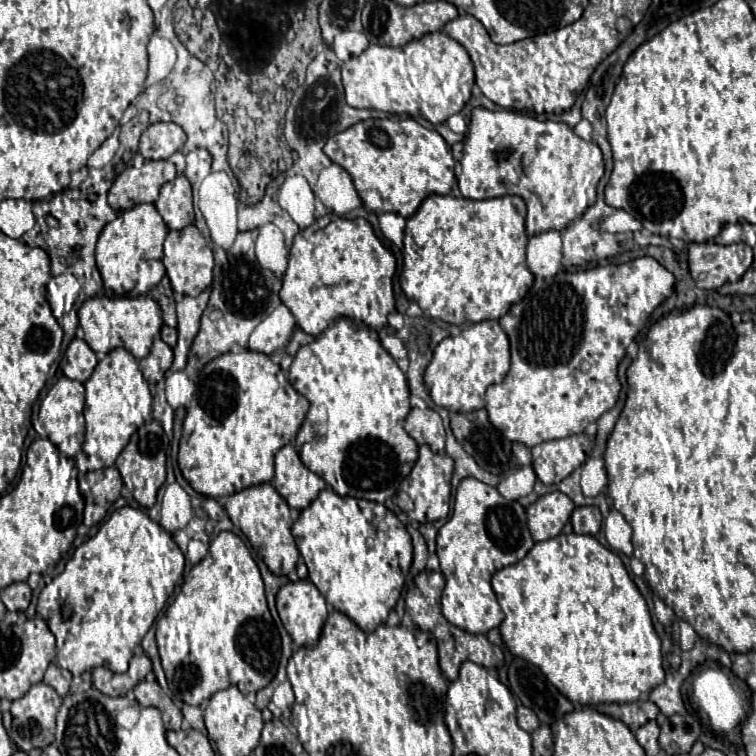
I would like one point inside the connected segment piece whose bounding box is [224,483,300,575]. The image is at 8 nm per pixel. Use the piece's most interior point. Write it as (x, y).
(263, 516)

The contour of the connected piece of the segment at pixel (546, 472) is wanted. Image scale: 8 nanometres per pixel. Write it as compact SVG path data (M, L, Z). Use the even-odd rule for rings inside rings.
M584 433L540 443L532 449L532 467L544 485L558 485L578 469L592 451L592 439Z

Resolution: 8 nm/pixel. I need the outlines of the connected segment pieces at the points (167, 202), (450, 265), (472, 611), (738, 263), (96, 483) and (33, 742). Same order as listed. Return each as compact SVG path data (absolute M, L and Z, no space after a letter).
M178 175L176 179L164 183L160 187L160 197L154 205L168 229L182 229L190 225L194 221L194 207L192 187L186 175Z
M430 195L420 209L408 219L404 231L404 271L400 277L402 291L416 301L424 315L452 325L480 323L500 319L514 303L520 303L534 283L526 263L526 205L520 197L504 195L496 199L464 199L450 195Z
M462 479L456 489L454 515L442 525L436 537L440 569L446 577L442 615L452 625L474 635L486 635L490 629L498 627L504 613L490 587L490 579L496 571L522 561L532 547L534 541L526 525L526 509L518 501L504 499L496 487L478 479Z
M692 243L688 257L690 273L700 289L720 289L726 283L736 283L752 265L752 247L746 243L736 245L716 245L716 243Z
M116 467L90 471L79 480L79 490L85 501L83 524L95 526L107 515L108 507L120 497L122 477Z
M36 683L30 691L12 701L12 741L20 751L44 749L54 741L56 713L62 697L46 683Z

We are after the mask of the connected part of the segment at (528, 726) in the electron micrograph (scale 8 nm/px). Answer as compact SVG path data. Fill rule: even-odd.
M518 707L518 725L528 733L532 733L532 731L536 731L540 727L538 717L528 707Z

